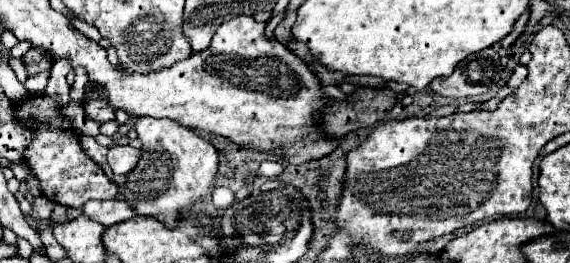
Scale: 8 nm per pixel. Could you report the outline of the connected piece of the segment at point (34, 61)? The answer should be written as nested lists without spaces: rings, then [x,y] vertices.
[[[31,47],[29,52],[23,58],[23,66],[27,70],[27,76],[33,76],[33,74],[39,74],[39,72],[45,72],[49,68],[49,62],[51,59],[41,48]]]

